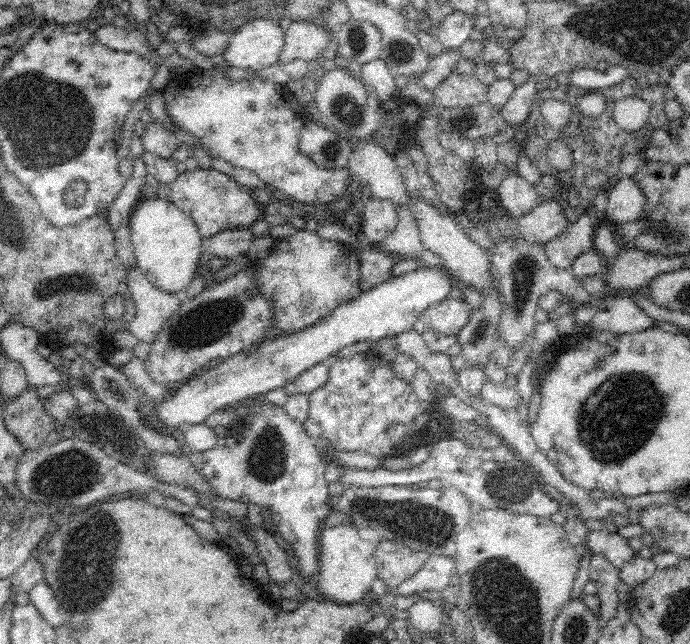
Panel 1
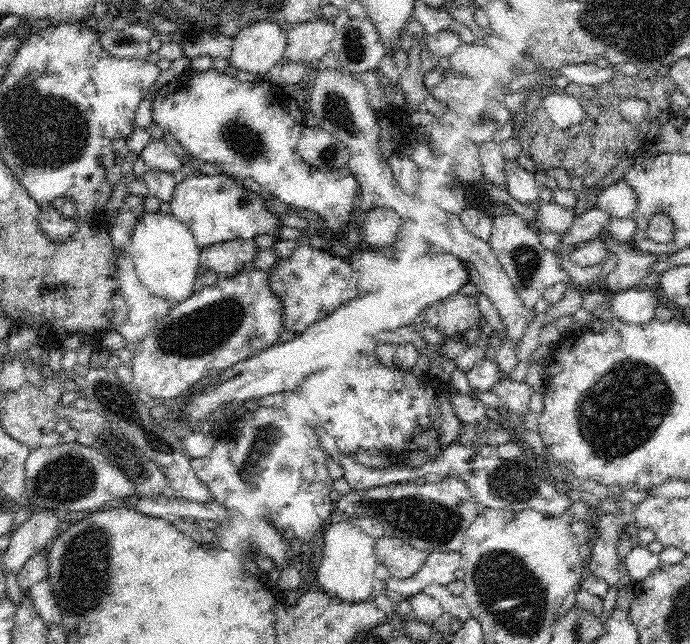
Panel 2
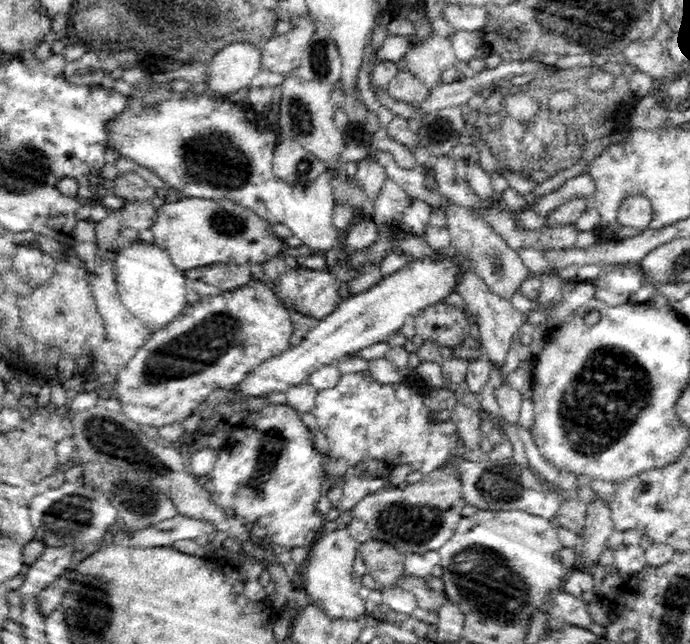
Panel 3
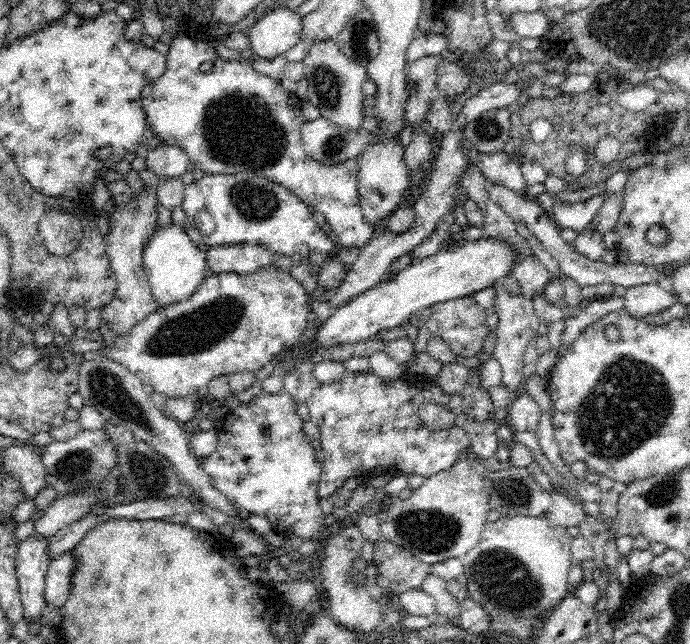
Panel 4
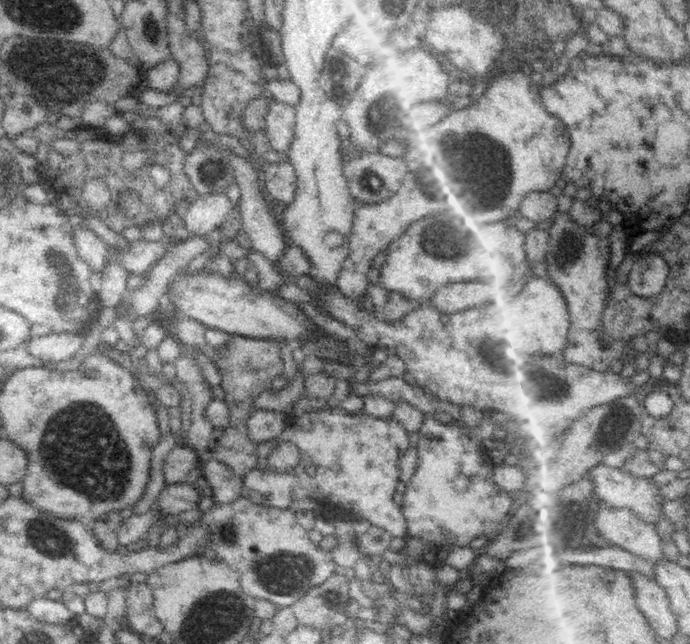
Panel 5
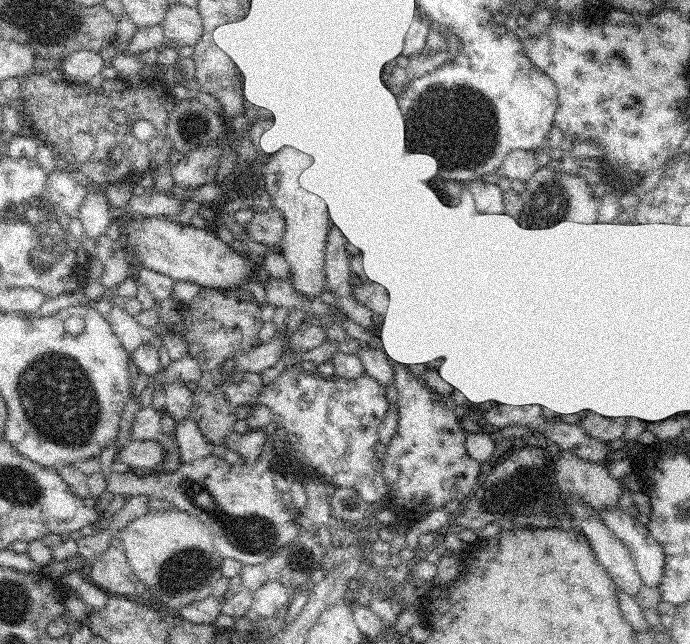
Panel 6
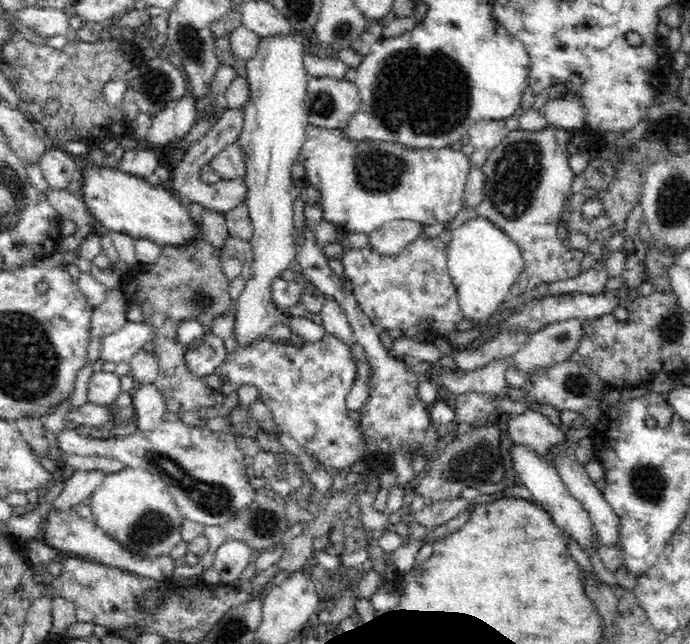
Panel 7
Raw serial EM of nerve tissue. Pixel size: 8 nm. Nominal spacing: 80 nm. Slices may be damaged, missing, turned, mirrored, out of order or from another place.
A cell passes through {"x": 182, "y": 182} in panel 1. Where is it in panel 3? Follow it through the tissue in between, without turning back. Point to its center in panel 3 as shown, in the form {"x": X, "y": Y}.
{"x": 198, "y": 233}

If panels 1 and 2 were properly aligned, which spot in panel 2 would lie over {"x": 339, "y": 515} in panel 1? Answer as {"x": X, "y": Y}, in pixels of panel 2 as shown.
{"x": 342, "y": 510}

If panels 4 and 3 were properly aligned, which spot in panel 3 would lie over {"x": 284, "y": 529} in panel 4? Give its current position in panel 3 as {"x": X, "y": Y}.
{"x": 280, "y": 538}

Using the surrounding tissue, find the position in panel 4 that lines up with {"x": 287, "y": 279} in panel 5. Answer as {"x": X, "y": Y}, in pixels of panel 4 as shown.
{"x": 420, "y": 239}

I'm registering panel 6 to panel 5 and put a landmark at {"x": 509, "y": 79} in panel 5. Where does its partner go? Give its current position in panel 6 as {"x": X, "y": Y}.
{"x": 494, "y": 35}

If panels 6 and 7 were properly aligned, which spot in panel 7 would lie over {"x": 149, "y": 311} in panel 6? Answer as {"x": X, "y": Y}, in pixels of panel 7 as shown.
{"x": 115, "y": 272}

